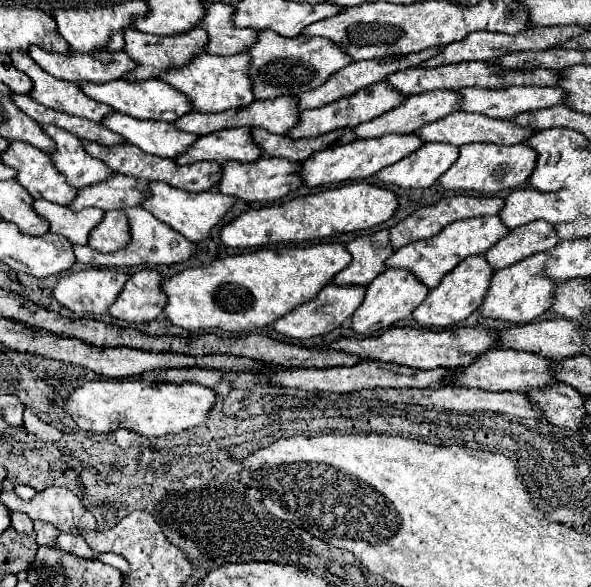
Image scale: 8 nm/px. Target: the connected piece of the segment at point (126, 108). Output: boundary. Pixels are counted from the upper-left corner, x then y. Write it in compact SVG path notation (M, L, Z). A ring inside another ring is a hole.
M148 79L148 81L108 81L108 83L78 83L78 87L92 99L106 103L114 107L114 111L120 111L130 117L140 117L140 119L160 119L160 121L176 121L180 115L192 111L190 101L176 89L172 89L168 83L158 81L158 79Z

